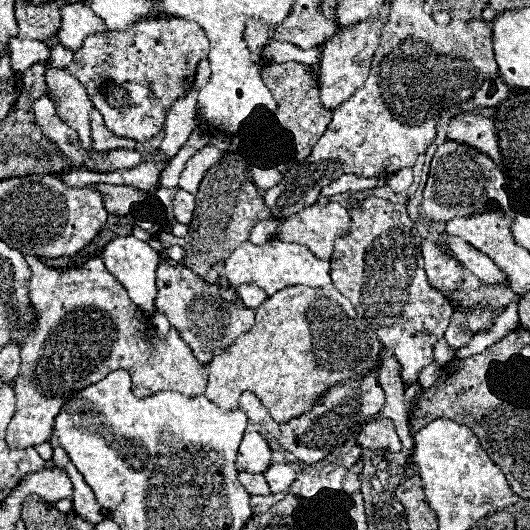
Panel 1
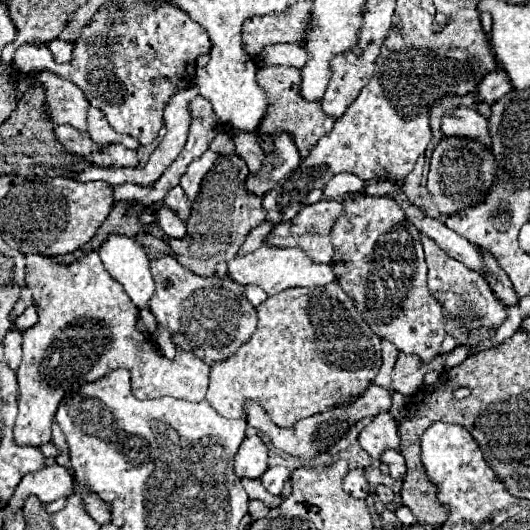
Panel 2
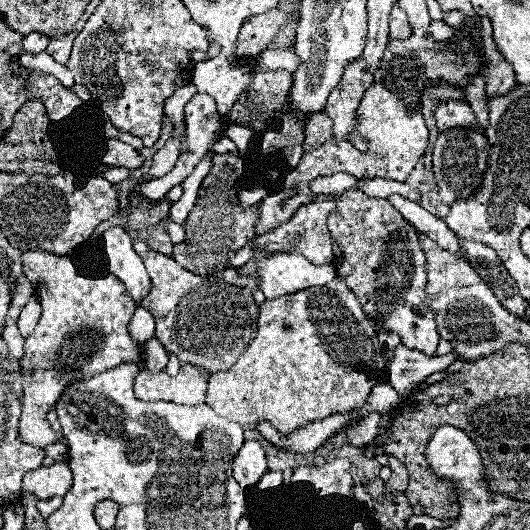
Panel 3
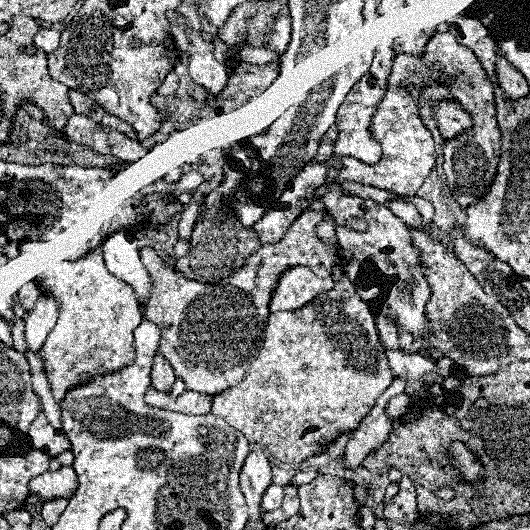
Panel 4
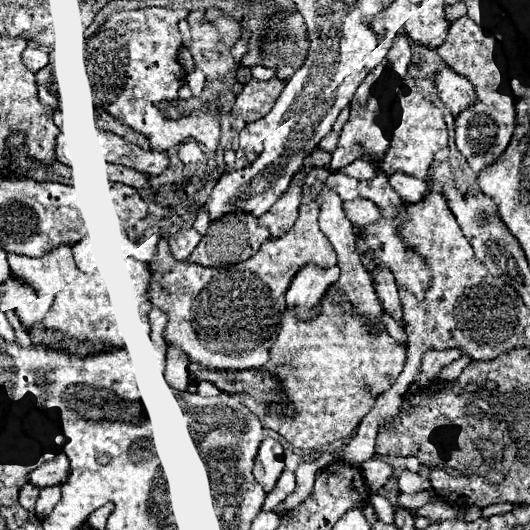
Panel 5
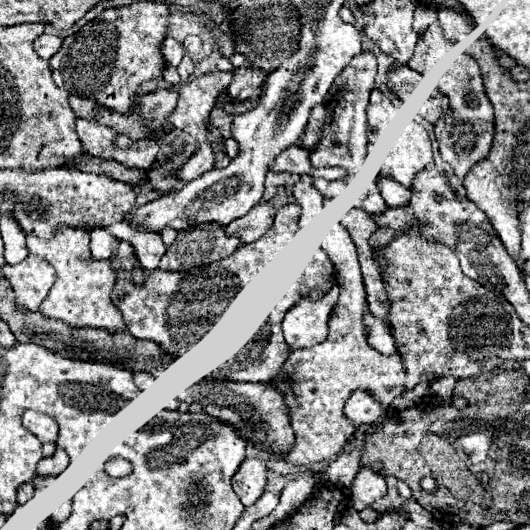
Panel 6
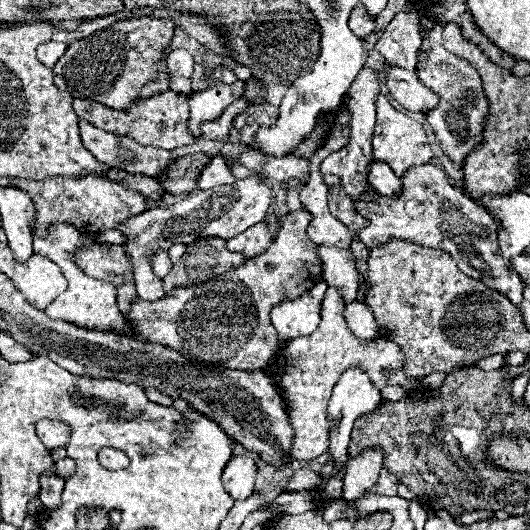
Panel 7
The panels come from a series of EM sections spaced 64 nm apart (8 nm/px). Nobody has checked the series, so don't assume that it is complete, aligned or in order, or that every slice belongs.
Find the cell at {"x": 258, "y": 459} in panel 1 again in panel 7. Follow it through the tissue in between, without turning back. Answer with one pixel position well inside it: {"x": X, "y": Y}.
{"x": 239, "y": 475}

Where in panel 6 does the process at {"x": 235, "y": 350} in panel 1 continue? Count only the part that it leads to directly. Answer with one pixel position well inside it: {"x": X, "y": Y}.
{"x": 317, "y": 381}

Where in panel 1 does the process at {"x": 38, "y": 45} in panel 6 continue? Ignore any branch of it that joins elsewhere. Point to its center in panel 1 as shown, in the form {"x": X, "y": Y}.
{"x": 61, "y": 57}

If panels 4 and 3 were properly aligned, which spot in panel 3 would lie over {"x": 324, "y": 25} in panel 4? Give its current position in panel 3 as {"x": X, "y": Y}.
{"x": 331, "y": 34}

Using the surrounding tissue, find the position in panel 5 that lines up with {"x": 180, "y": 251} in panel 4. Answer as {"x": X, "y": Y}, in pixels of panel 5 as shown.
{"x": 197, "y": 235}

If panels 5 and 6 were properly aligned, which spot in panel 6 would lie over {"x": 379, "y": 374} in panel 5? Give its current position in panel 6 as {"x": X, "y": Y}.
{"x": 373, "y": 393}

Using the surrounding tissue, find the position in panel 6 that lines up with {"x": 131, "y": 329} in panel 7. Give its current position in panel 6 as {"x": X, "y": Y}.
{"x": 122, "y": 321}

